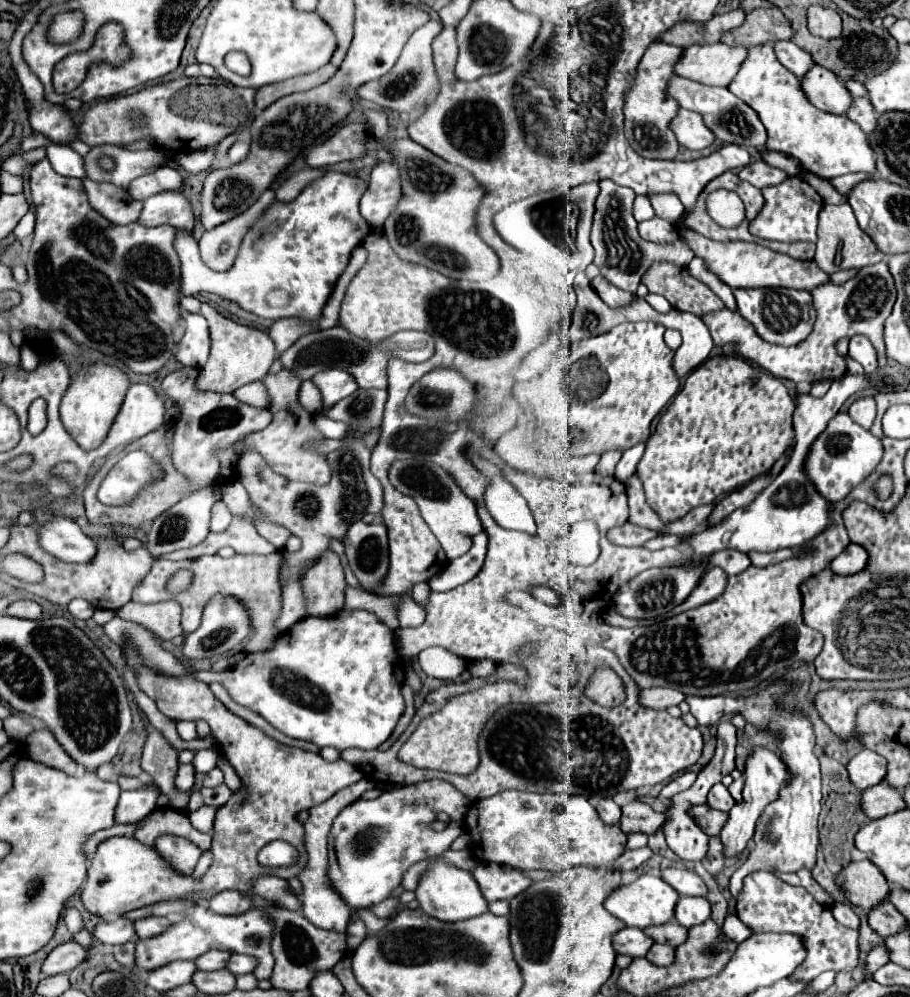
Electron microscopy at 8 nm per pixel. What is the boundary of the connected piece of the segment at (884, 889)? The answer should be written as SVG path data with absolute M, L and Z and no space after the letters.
M867 859L851 861L847 867L843 867L835 877L835 885L843 889L851 905L865 911L869 911L889 893L889 883L881 875L881 871Z

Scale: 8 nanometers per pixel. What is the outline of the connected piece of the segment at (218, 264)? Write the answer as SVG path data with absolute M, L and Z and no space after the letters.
M267 189L245 213L239 213L237 217L225 221L225 225L217 225L217 229L205 231L199 239L201 259L205 265L213 271L227 271L237 255L237 249L249 231L249 227L255 223L255 219L261 215L261 211L275 201L275 193Z

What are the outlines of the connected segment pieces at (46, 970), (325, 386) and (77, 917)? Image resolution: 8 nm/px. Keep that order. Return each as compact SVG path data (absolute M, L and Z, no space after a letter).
M67 941L59 947L55 947L49 957L43 963L43 975L59 975L59 973L71 973L75 967L79 967L87 957L91 955L91 949L85 949L77 941Z
M319 371L311 381L321 391L323 411L331 409L337 401L349 397L357 389L353 375L345 373L345 371Z
M67 907L65 909L65 923L69 927L71 933L77 933L81 927L83 927L83 921L81 921L81 913L75 909L75 907Z

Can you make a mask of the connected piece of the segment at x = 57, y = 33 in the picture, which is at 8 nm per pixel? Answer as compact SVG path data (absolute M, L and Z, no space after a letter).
M65 11L53 17L47 29L47 39L53 43L73 43L83 35L85 15L81 11Z

